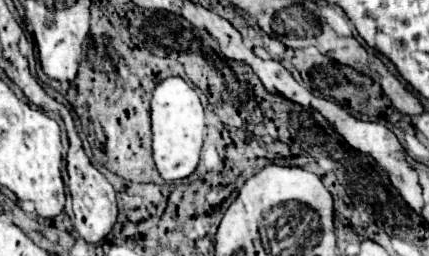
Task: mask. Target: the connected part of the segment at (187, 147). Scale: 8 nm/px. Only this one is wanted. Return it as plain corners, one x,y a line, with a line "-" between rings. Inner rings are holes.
179,76
167,78
157,84
151,98
151,124
153,124
153,160
165,180
187,178
199,164
199,150
203,146
205,114
197,92

